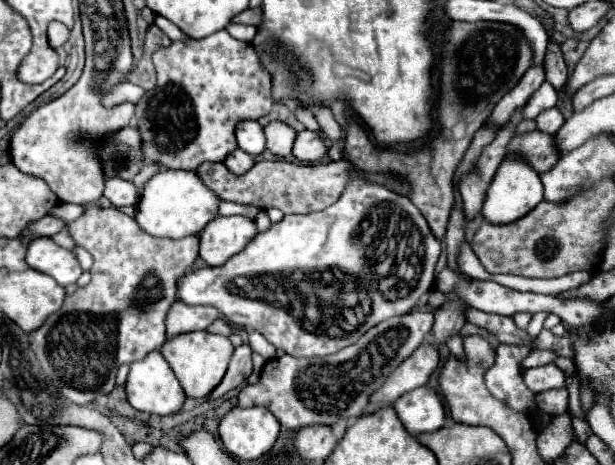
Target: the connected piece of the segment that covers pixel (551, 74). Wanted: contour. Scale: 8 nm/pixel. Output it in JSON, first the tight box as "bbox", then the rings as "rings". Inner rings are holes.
{"bbox":[544,37,568,89],"rings":[[[552,37],[548,41],[544,69],[546,69],[546,81],[552,83],[554,89],[564,87],[564,83],[568,79],[568,71],[566,71],[566,63],[564,63],[564,57],[562,57],[562,49]]]}

